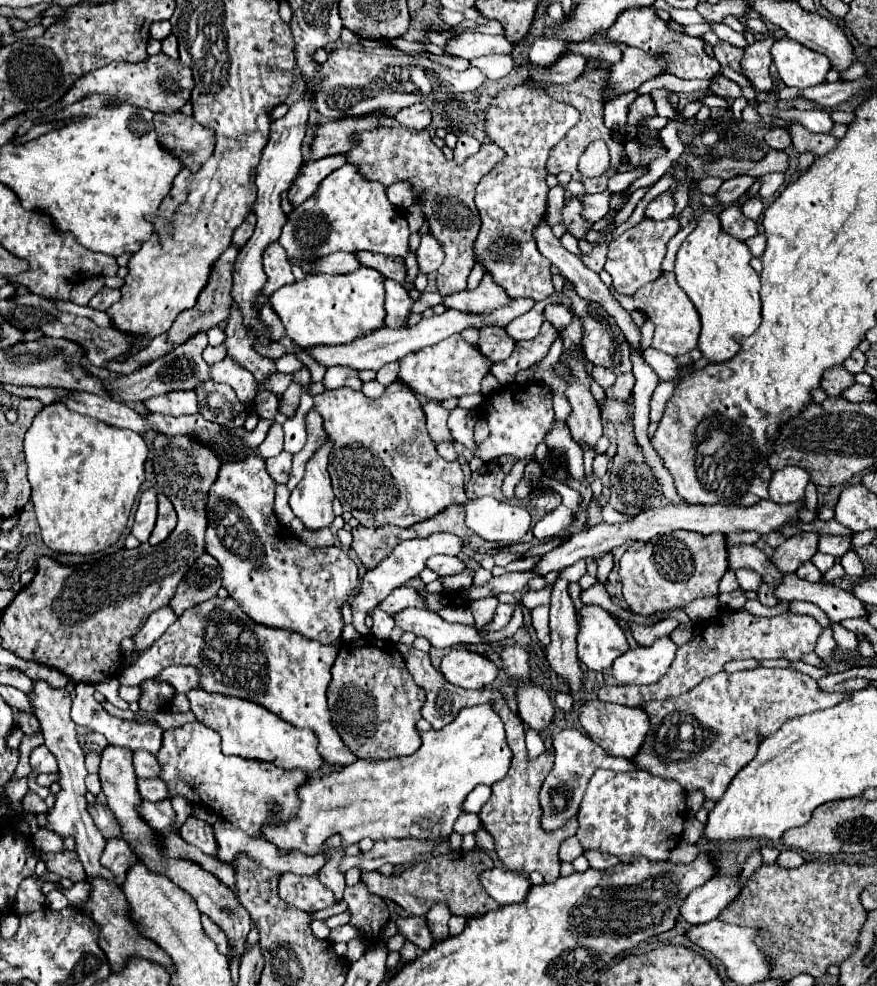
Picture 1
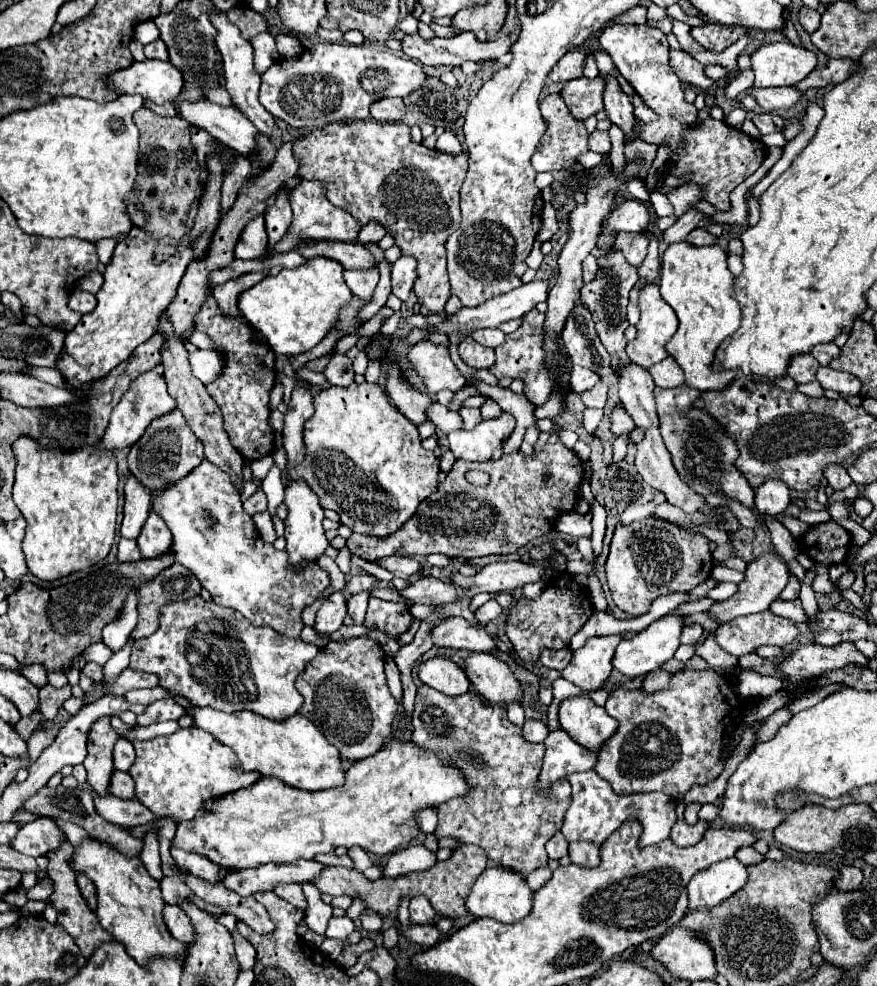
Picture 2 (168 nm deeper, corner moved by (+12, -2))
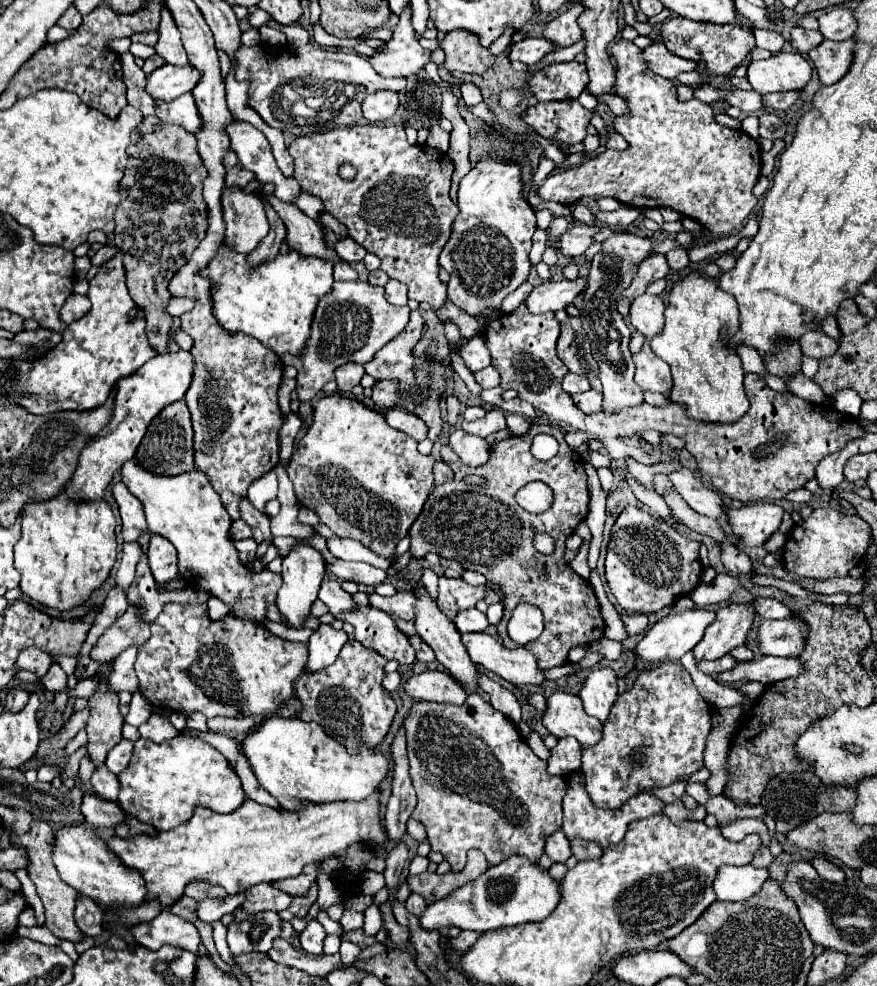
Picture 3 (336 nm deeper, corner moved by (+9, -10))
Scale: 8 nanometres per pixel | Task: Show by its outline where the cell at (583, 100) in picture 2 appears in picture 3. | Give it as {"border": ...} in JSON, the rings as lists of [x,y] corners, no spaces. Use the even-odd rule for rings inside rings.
{"border":[[[563,99],[533,105],[523,119],[533,125],[541,137],[575,145],[587,137],[587,125],[593,115],[595,111],[585,111],[577,99]]]}

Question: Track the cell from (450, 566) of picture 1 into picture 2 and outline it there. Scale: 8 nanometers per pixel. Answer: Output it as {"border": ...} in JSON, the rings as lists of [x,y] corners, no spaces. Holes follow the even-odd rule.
{"border":[[[392,555],[392,557],[384,557],[384,559],[376,559],[376,563],[384,569],[388,569],[394,577],[400,579],[408,579],[410,575],[420,571],[420,561],[412,559],[412,557],[400,557],[400,555]]]}

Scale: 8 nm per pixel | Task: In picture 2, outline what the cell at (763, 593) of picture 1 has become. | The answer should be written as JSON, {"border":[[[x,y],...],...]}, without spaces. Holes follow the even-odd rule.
{"border":[[[764,553],[762,557],[758,557],[756,561],[748,563],[746,567],[746,579],[738,585],[738,591],[726,599],[726,601],[718,601],[714,603],[710,609],[708,609],[708,615],[712,619],[716,619],[720,625],[724,623],[730,623],[732,619],[740,617],[740,615],[752,615],[752,613],[760,613],[760,611],[766,611],[770,607],[770,603],[780,595],[780,591],[786,587],[788,583],[788,569],[786,565],[772,553]]]}

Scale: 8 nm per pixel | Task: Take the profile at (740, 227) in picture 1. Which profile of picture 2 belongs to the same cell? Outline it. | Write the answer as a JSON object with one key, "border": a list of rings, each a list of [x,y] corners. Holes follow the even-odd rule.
{"border":[[[694,229],[688,233],[686,243],[694,245],[694,247],[702,247],[702,245],[712,245],[716,241],[714,235],[710,235],[706,229]]]}

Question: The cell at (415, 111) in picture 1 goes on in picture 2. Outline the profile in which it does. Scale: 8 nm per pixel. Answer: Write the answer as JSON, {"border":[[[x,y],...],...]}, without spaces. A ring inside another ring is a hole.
{"border":[[[384,97],[370,107],[370,117],[376,121],[400,121],[404,117],[404,103],[400,97]]]}

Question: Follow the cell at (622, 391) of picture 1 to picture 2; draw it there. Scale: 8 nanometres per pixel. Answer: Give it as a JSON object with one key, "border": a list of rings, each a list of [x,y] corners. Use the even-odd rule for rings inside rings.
{"border":[[[596,383],[592,389],[582,391],[580,397],[586,407],[600,407],[602,409],[606,403],[606,393],[608,393],[608,387],[604,383]]]}

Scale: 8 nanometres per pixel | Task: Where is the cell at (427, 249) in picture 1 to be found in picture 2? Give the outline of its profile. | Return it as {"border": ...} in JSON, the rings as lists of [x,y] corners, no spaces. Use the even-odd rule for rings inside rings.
{"border":[[[400,257],[398,261],[392,263],[392,293],[400,301],[408,299],[414,279],[416,279],[416,259]]]}

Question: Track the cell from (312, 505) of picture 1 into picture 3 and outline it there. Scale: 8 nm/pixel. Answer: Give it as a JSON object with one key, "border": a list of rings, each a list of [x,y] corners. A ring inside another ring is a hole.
{"border":[[[297,543],[285,557],[283,557],[283,585],[277,593],[277,607],[283,613],[287,625],[301,627],[301,621],[309,615],[313,601],[317,599],[321,581],[325,575],[325,557],[321,551],[307,543]]]}

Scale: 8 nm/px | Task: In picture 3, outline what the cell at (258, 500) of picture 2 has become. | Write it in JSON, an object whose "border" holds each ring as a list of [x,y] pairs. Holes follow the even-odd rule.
{"border":[[[237,519],[231,527],[231,535],[235,535],[235,539],[245,539],[245,537],[251,537],[253,535],[253,527],[249,527],[243,519]]]}

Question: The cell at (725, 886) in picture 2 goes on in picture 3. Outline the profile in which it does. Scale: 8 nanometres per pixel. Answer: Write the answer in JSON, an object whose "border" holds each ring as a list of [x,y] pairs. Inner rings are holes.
{"border":[[[721,865],[713,881],[713,891],[717,901],[745,901],[753,897],[767,879],[767,869],[755,869],[753,865]]]}

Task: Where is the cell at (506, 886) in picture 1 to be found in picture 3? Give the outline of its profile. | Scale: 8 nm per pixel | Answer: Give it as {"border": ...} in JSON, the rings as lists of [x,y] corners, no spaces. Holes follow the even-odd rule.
{"border":[[[511,857],[501,865],[489,867],[479,879],[453,891],[449,897],[429,905],[419,921],[425,929],[459,927],[483,933],[489,929],[503,929],[521,923],[541,921],[555,909],[557,899],[559,881],[553,881],[549,873],[543,871],[537,863],[531,863],[529,859]]]}

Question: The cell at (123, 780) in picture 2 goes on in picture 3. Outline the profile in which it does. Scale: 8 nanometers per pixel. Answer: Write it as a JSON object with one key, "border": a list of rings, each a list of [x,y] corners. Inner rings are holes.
{"border":[[[105,767],[95,769],[95,773],[91,777],[91,785],[93,785],[93,789],[97,791],[99,797],[103,797],[107,801],[117,801],[117,795],[119,795],[119,779],[111,771],[107,771]]]}

